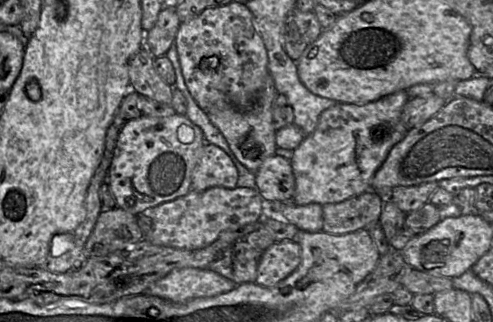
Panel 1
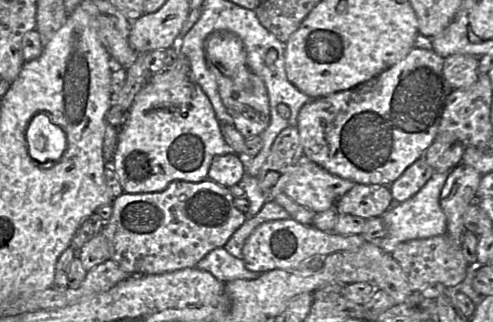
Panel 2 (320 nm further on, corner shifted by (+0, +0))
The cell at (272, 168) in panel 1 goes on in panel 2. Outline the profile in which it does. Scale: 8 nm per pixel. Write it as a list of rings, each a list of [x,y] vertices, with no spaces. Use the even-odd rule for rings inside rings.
[[[302,156],[294,167],[294,171],[283,189],[283,194],[302,207],[314,213],[334,208],[336,202],[356,184],[347,179],[333,175],[321,166]]]

